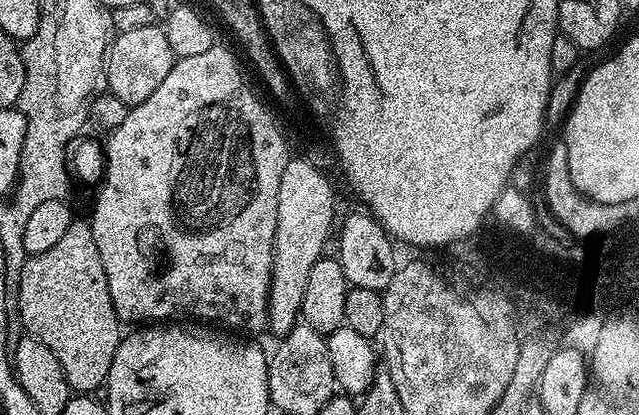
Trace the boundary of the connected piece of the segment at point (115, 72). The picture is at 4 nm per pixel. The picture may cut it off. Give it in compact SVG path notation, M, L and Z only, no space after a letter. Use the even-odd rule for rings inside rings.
M135 25L112 40L105 62L105 85L121 103L128 107L145 103L158 85L165 80L165 75L175 66L177 58L169 47L166 28L155 25Z

